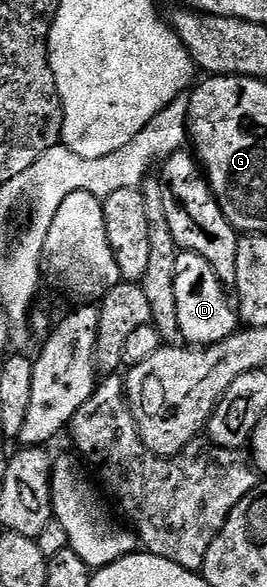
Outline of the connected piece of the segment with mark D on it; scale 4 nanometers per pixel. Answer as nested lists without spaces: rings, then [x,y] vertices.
[[[185,252],[179,253],[176,260],[176,316],[180,320],[182,342],[194,348],[211,346],[224,341],[236,333],[240,319],[235,303],[228,295],[227,287],[212,272],[212,264],[204,256]]]

